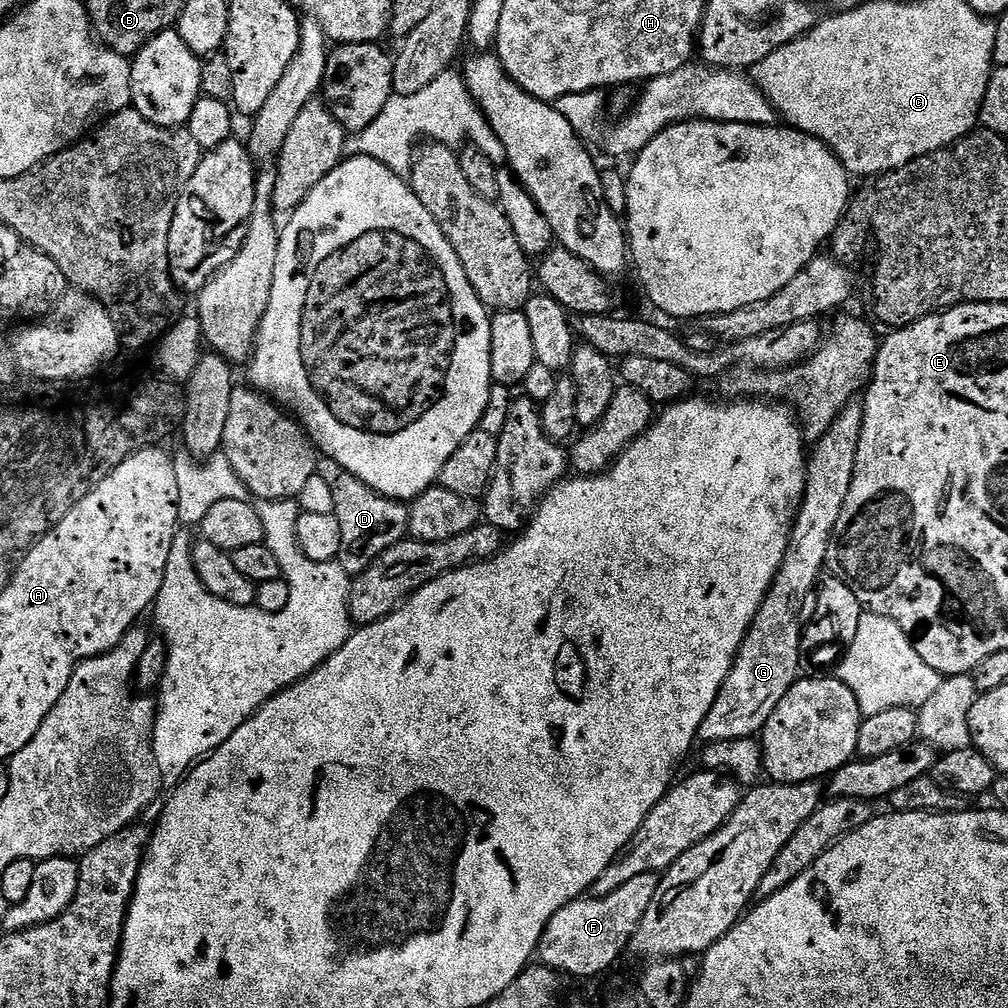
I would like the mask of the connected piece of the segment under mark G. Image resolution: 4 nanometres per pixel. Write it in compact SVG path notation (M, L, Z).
M859 399L849 400L834 422L815 441L810 448L808 473L804 497L796 510L796 519L792 521L792 533L788 539L788 549L784 555L778 574L772 579L772 585L766 597L760 603L758 614L752 623L752 629L746 634L742 646L738 650L736 660L732 664L730 674L718 690L718 698L714 698L714 706L710 706L710 714L702 718L699 739L705 745L726 742L727 740L747 740L763 733L764 723L774 714L778 702L786 698L786 694L801 679L800 664L800 633L802 631L802 616L800 607L809 603L814 589L826 568L830 538L834 534L834 526L838 526L838 514L842 514L842 506L846 506L846 494L850 494L850 482L854 482L854 462L858 458L858 438L862 438L862 422L864 421L864 406Z

